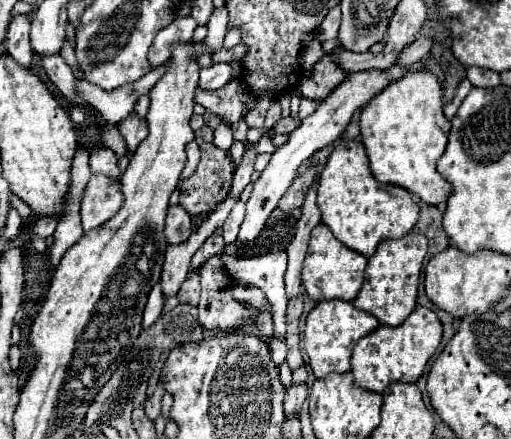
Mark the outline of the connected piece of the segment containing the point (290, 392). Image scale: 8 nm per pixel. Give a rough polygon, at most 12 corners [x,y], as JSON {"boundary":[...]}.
{"boundary":[[306,383],[286,389],[284,413],[300,413],[306,399]]}

